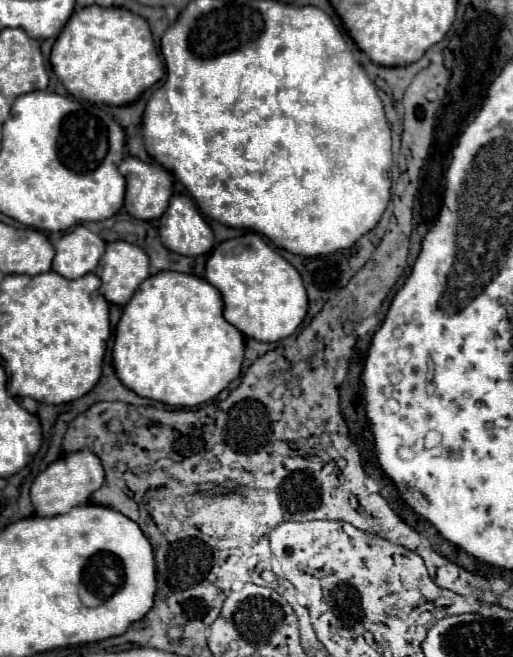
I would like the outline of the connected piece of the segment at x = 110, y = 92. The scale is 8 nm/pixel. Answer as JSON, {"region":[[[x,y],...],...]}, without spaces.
{"region":[[[103,6],[73,12],[53,44],[51,66],[71,96],[109,106],[135,102],[165,74],[149,24],[125,8]]]}

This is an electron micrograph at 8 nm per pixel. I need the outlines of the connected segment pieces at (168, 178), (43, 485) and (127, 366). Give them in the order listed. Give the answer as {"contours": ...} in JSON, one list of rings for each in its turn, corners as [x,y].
{"contours":[[[[135,156],[123,158],[119,172],[127,180],[125,208],[133,218],[161,218],[173,190],[173,176],[161,164],[147,164]]],[[[75,452],[61,456],[53,464],[49,464],[31,484],[31,502],[37,516],[57,516],[69,512],[75,506],[87,504],[91,494],[101,488],[103,478],[103,466],[93,452]]],[[[159,272],[149,276],[125,306],[115,328],[113,366],[125,388],[141,398],[163,402],[175,408],[203,404],[225,390],[239,374],[243,362],[243,334],[225,322],[221,314],[221,294],[205,282],[205,278],[181,272]]]]}

